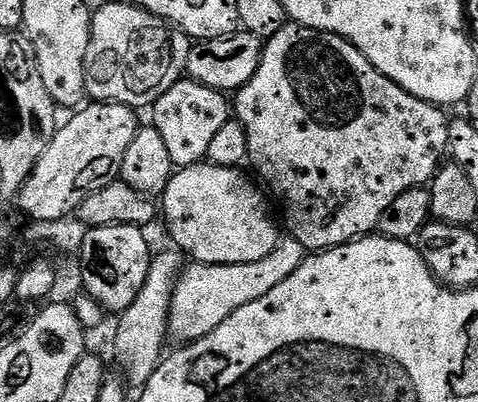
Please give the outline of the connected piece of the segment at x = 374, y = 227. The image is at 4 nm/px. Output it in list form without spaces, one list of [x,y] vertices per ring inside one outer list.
[[[289,21],[286,23],[285,27],[279,29],[274,36],[267,39],[265,43],[265,52],[261,55],[261,60],[259,61],[259,69],[255,73],[255,77],[251,77],[251,81],[247,81],[247,85],[243,85],[241,90],[236,92],[235,99],[237,99],[237,105],[235,101],[235,119],[243,125],[243,129],[247,133],[247,149],[249,150],[248,162],[253,163],[255,170],[261,174],[260,182],[273,190],[273,195],[277,199],[285,199],[285,223],[283,219],[283,227],[285,227],[288,234],[295,241],[299,241],[299,245],[305,247],[306,252],[316,253],[319,251],[330,251],[333,247],[341,247],[344,243],[352,243],[353,240],[362,238],[367,235],[374,234],[380,228],[381,218],[383,217],[383,212],[386,211],[394,202],[395,197],[401,196],[401,194],[407,189],[415,189],[416,187],[425,187],[426,185],[432,183],[433,176],[436,175],[438,167],[441,166],[443,160],[446,158],[449,142],[447,141],[447,133],[449,132],[449,125],[451,122],[450,116],[442,108],[436,107],[434,103],[428,103],[423,101],[419,97],[411,97],[411,93],[407,93],[407,89],[403,89],[399,85],[395,85],[395,81],[391,81],[383,73],[379,73],[379,69],[375,69],[375,65],[371,65],[371,61],[367,61],[367,57],[363,57],[363,53],[359,53],[359,49],[349,40],[344,39],[341,35],[332,35],[326,31],[316,31],[310,27],[304,27],[298,23]]]

